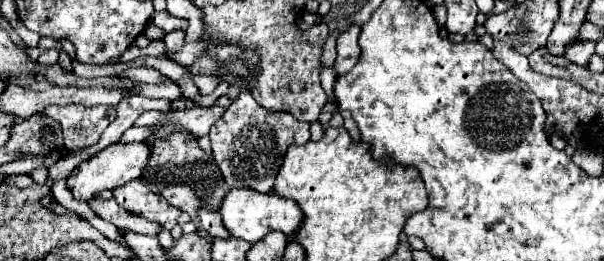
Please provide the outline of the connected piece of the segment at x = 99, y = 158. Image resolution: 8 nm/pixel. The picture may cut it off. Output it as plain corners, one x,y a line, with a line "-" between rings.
114,143
102,149
100,153
92,155
90,159
82,161
66,179
68,189
78,201
90,201
104,189
116,189
120,185
126,185
132,179
138,179
142,175
142,169
146,167
146,159
150,155
150,147
146,143

